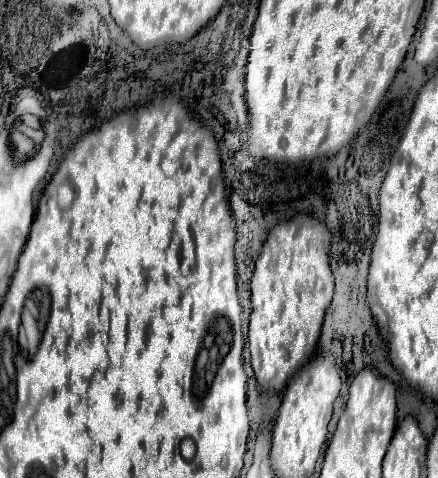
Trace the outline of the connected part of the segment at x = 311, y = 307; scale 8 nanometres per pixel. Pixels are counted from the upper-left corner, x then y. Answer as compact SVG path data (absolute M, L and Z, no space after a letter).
M306 215L278 223L262 247L250 283L252 315L248 331L252 367L262 391L282 391L316 349L324 313L334 291L328 255L328 227L316 217Z

